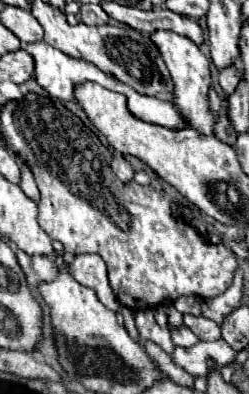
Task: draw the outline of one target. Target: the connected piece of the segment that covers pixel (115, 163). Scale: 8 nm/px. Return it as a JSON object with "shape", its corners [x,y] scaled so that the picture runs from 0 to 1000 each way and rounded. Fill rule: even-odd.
{"shape":[[[462,393],[462,398],[454,398],[446,429],[454,429],[454,439],[470,444],[470,454],[478,454],[486,464],[534,459],[534,429],[526,429],[526,419],[502,409],[494,393]],[[478,404],[486,404],[486,409],[478,409]]]}

